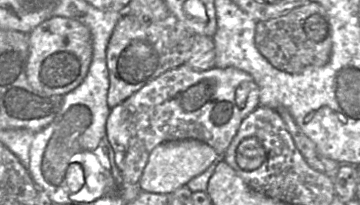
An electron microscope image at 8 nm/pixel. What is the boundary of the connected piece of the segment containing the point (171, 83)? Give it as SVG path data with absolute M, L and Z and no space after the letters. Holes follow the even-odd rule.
M183 64L167 70L110 110L106 132L114 151L115 163L127 182L138 185L151 151L164 142L199 140L211 146L218 157L223 158L242 121L259 106L259 97L260 89L252 76L234 67L213 67L206 71L198 71ZM242 84L247 84L250 90L244 107L240 108L236 104L235 94Z

